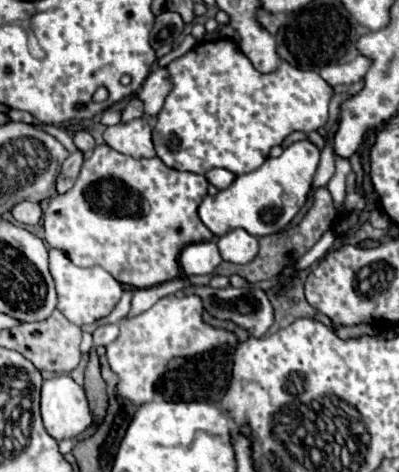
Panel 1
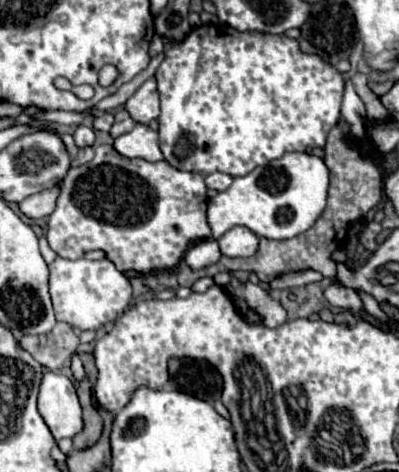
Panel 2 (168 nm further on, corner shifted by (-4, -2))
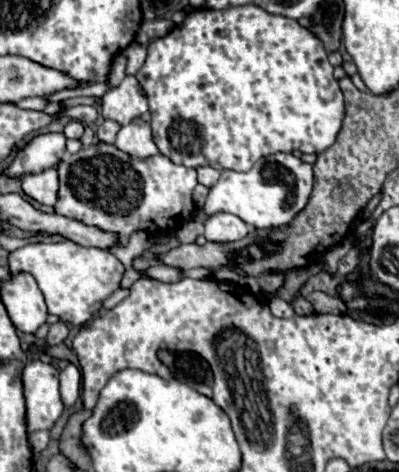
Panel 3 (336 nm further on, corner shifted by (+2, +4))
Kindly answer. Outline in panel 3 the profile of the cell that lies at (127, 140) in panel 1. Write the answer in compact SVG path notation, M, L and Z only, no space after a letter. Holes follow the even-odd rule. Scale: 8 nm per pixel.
M134 120L126 126L122 126L116 136L114 146L136 158L150 158L150 156L158 154L158 148L150 134L150 124L146 124L142 120Z

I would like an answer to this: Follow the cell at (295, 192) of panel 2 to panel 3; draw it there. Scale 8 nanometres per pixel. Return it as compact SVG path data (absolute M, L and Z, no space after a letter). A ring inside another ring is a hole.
M272 154L258 160L248 172L222 170L220 180L210 188L202 212L214 216L216 212L230 212L254 228L280 228L290 224L308 204L314 186L312 164L292 154Z

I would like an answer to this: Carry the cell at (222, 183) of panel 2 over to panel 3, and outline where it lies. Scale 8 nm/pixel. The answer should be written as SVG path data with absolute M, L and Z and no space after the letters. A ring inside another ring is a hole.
M202 166L202 168L198 168L198 182L200 184L204 184L204 186L214 186L216 184L216 180L220 178L220 172L216 170L216 168L212 168L212 166Z

